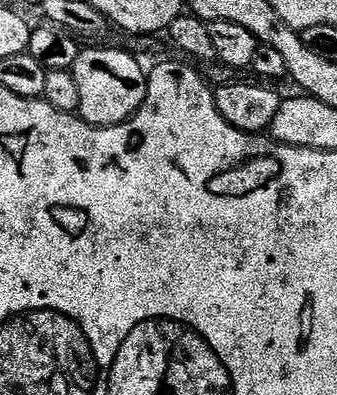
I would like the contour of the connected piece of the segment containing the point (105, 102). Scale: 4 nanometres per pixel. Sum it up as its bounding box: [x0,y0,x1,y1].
[72,47,147,128]

